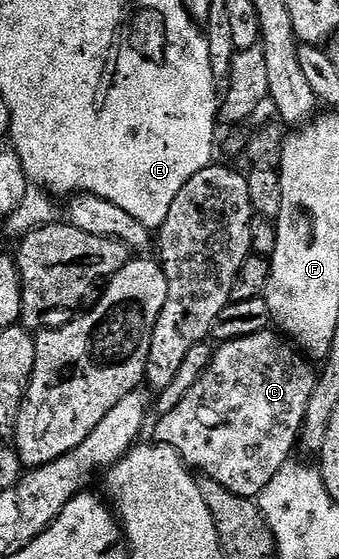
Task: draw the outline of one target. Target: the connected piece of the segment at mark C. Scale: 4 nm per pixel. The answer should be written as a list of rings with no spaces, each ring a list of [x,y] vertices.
[[[273,330],[218,343],[211,362],[199,378],[199,382],[195,382],[195,386],[191,386],[191,390],[187,390],[187,394],[183,394],[183,402],[179,402],[179,406],[175,406],[175,410],[171,410],[166,416],[162,416],[156,421],[158,424],[153,428],[152,439],[156,443],[167,445],[168,448],[174,448],[190,469],[196,470],[201,476],[210,476],[212,480],[219,482],[219,486],[223,486],[231,494],[256,498],[261,495],[261,491],[265,489],[267,482],[271,482],[271,478],[275,478],[275,474],[279,474],[282,466],[290,463],[292,456],[289,455],[292,454],[293,447],[295,449],[298,447],[301,426],[305,423],[305,415],[307,414],[307,406],[311,402],[311,394],[317,385],[318,373],[315,368],[313,372],[312,366],[314,367],[308,359],[303,358],[302,353],[284,335]]]

